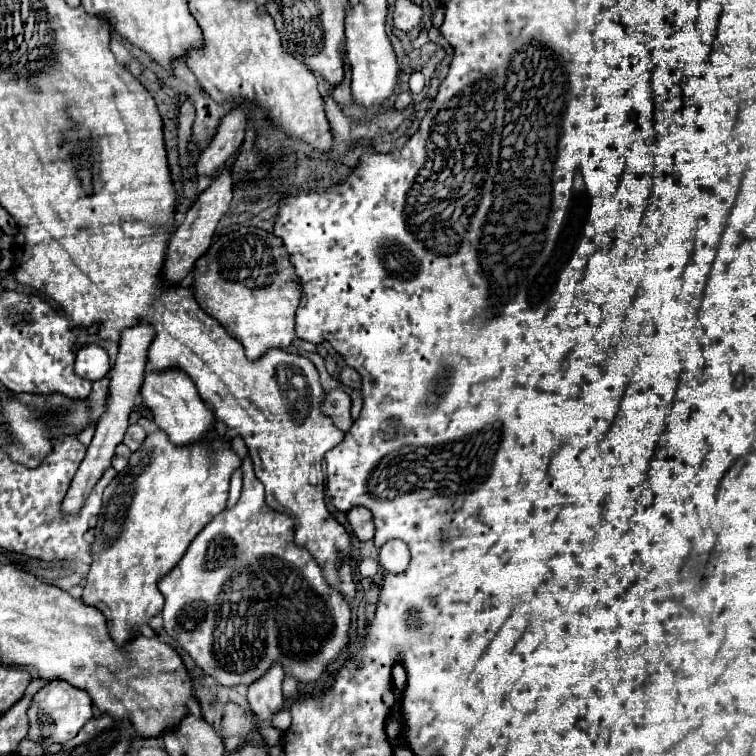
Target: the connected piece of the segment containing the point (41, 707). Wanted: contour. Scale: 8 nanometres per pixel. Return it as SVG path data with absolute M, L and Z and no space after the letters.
M52 680L34 696L34 702L28 710L28 718L30 718L30 730L28 730L30 740L46 744L54 742L64 744L72 740L78 734L78 730L92 718L92 702L90 696L84 694L84 690L64 680Z

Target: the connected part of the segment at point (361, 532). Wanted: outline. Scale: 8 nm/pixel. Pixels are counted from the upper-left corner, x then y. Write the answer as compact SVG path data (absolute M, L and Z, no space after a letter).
M352 508L352 512L348 512L348 518L352 518L352 532L360 542L374 538L372 514L366 508Z

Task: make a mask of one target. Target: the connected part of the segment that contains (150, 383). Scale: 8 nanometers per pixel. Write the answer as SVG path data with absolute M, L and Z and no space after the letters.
M164 370L164 374L148 372L140 396L142 396L142 406L140 406L142 414L144 416L152 414L152 422L158 428L162 428L174 444L180 446L180 444L196 442L204 438L208 432L212 432L214 416L212 412L208 412L194 382L188 378L188 374L184 374L184 370Z

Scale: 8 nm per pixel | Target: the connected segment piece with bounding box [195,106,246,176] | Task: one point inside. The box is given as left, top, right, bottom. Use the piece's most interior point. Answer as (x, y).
(230, 134)

